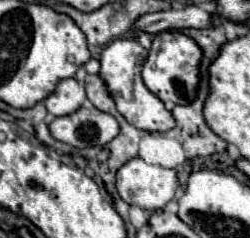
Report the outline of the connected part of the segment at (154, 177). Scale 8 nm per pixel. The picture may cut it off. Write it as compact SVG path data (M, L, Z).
M138 156L130 158L116 172L116 190L120 198L128 204L146 210L162 210L168 204L168 200L174 198L176 188L178 188L176 170L146 164Z

